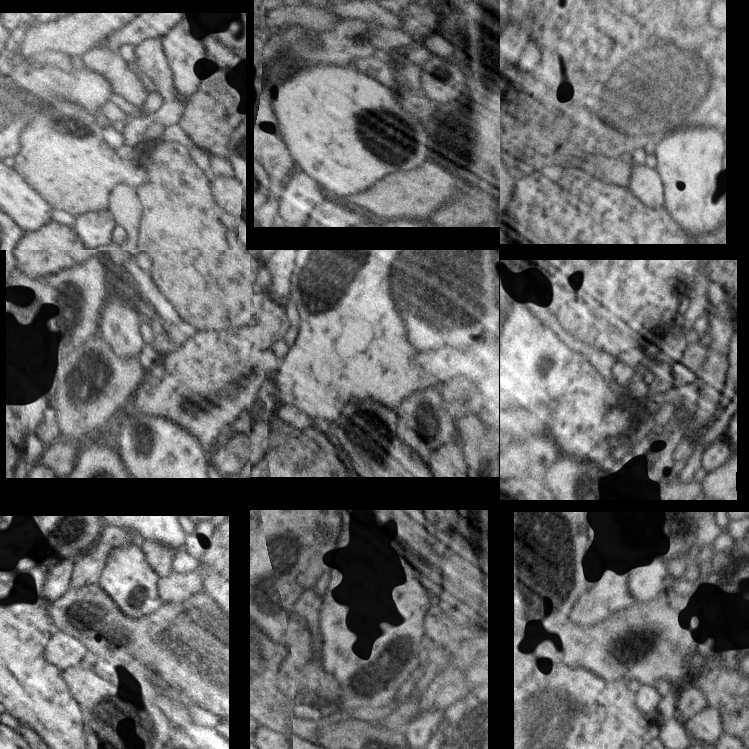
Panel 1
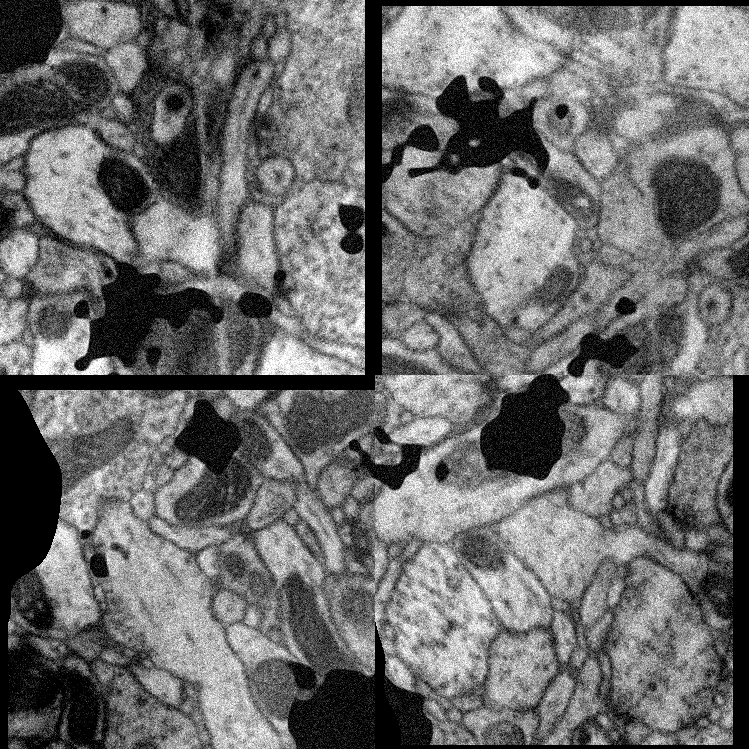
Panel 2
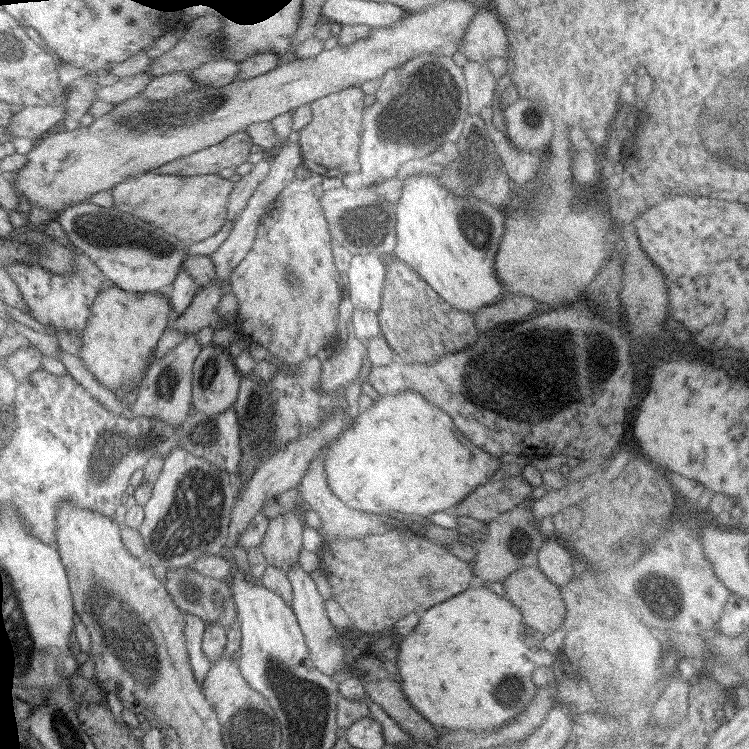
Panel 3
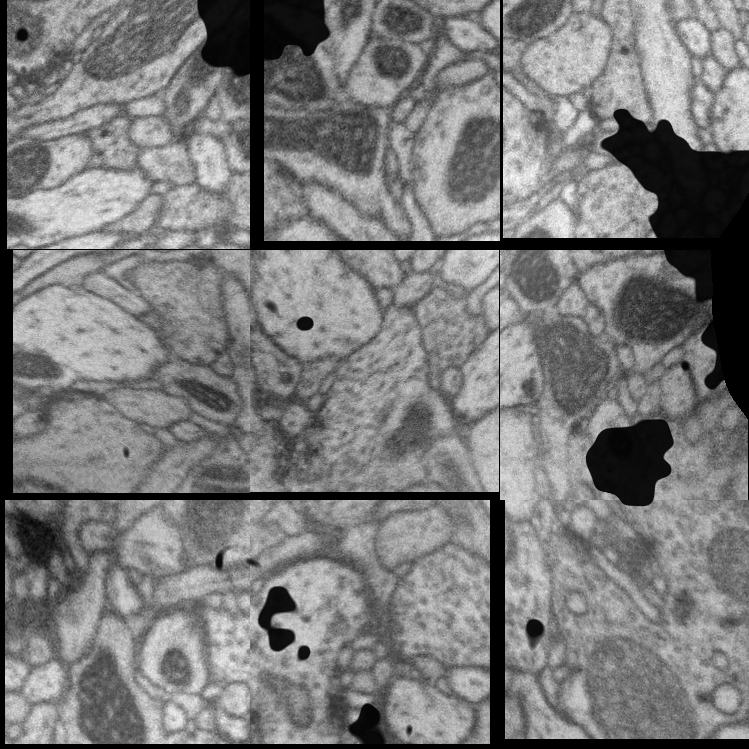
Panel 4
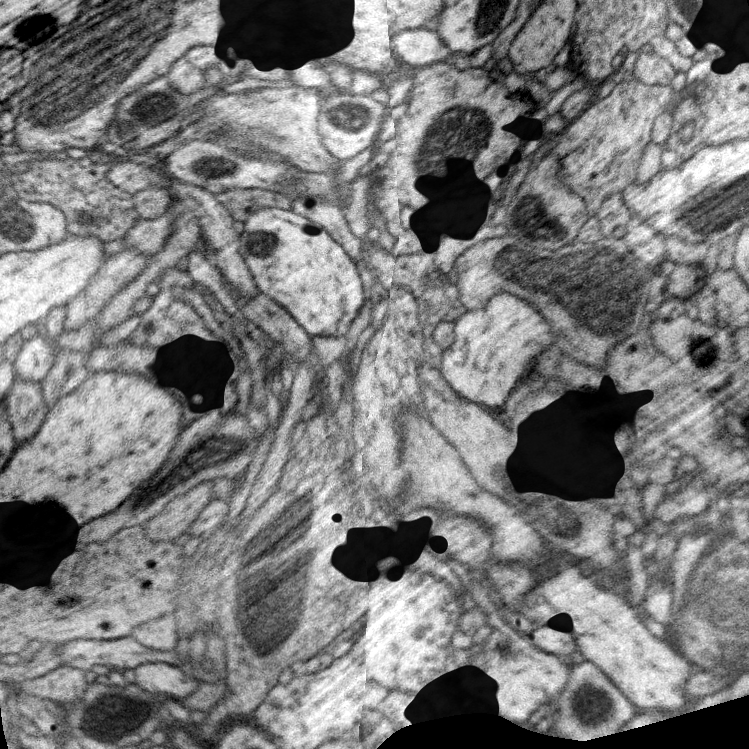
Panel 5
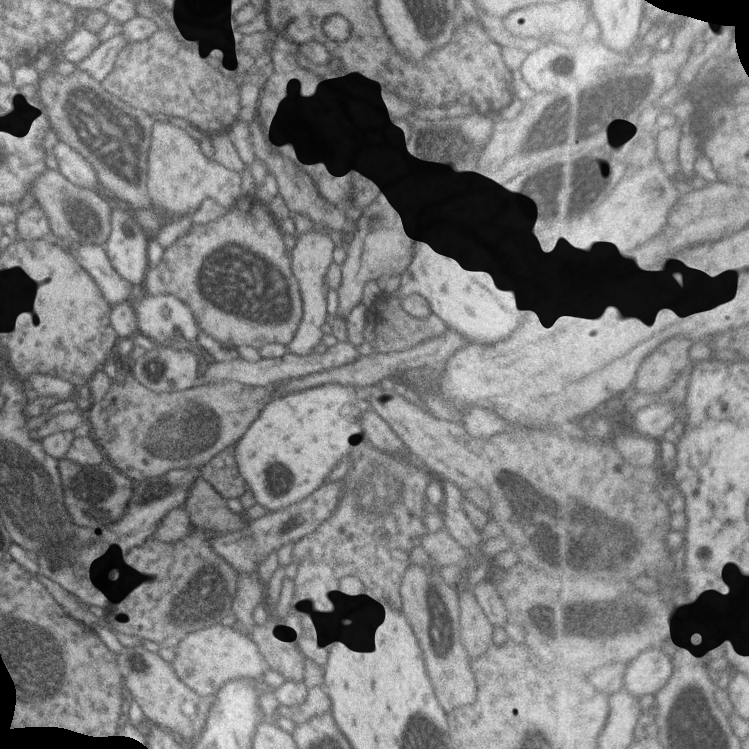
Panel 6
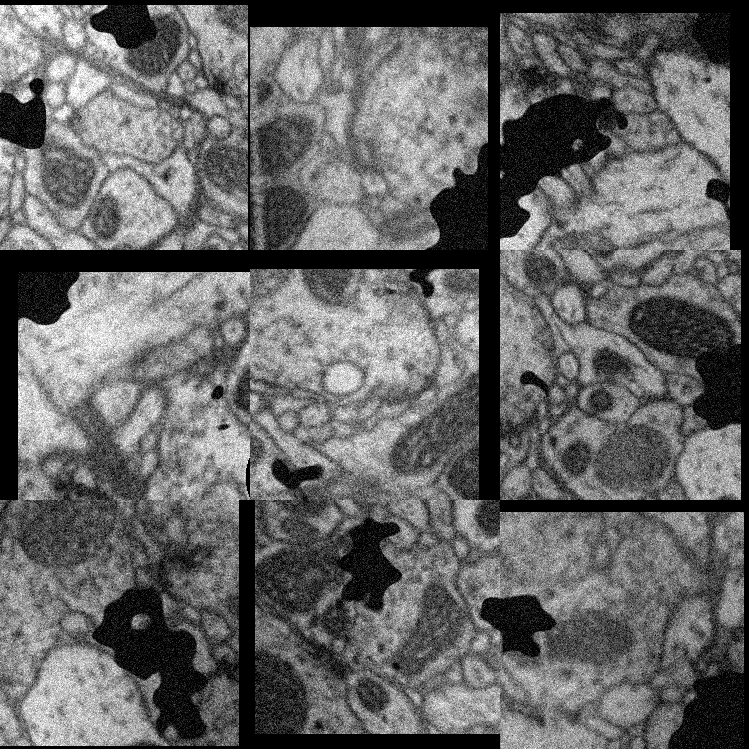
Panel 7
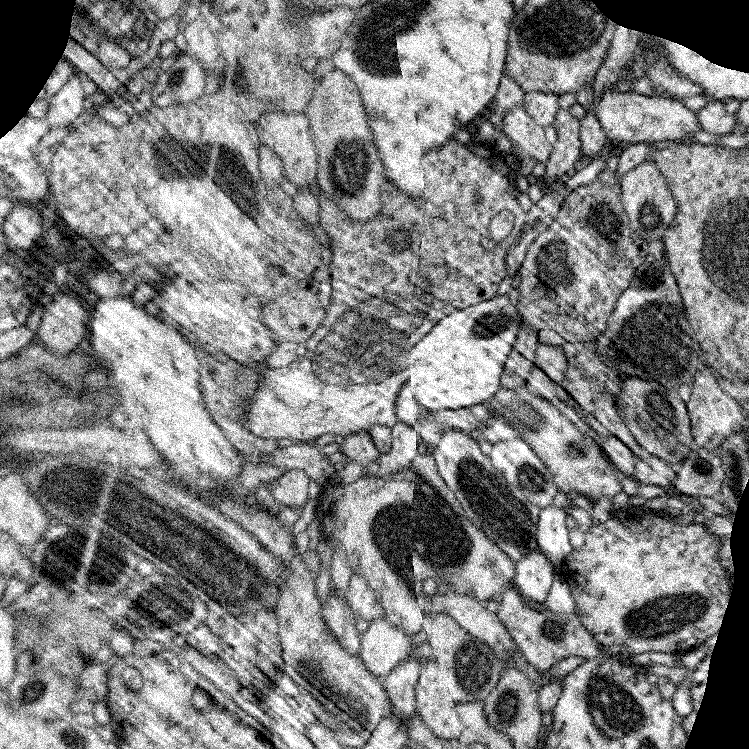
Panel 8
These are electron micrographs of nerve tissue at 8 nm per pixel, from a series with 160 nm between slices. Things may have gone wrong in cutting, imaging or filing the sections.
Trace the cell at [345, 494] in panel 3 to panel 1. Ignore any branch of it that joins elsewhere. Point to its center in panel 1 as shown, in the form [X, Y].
[351, 344]

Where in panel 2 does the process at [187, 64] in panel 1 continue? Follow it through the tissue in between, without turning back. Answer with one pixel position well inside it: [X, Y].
[667, 443]

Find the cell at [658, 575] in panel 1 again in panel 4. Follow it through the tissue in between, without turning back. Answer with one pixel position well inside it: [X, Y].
[117, 588]

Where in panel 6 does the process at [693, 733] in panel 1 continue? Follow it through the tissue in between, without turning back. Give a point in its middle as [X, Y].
[748, 701]

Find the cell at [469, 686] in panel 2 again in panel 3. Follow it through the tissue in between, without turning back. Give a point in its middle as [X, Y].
[61, 302]

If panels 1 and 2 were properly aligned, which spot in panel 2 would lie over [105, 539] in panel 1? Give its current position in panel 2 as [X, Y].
[255, 498]

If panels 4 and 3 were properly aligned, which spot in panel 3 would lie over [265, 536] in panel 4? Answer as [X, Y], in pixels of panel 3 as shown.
[641, 476]

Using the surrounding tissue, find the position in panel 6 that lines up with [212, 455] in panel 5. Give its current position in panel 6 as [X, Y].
[440, 569]

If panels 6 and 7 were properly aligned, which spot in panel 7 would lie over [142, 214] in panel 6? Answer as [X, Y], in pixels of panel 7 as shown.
[87, 245]

